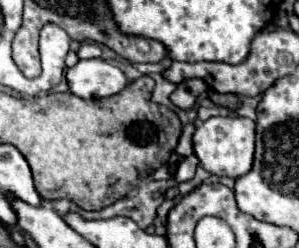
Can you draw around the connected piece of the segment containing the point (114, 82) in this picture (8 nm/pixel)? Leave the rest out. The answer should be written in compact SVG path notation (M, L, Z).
M101 58L79 60L73 68L67 70L65 76L69 90L79 98L113 96L127 86L125 74Z

